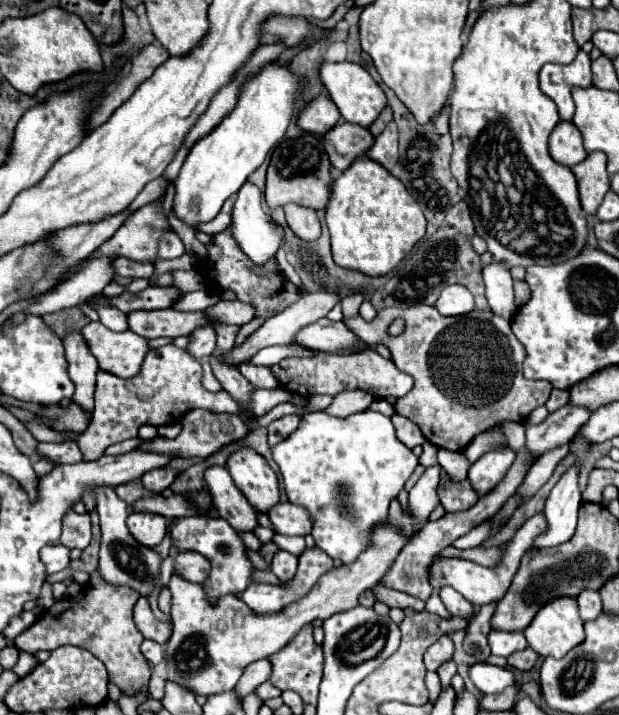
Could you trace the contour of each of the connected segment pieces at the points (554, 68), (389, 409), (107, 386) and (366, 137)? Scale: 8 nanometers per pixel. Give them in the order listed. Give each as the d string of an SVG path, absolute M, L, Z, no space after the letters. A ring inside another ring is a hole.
M583 50L571 64L545 64L539 72L541 90L557 104L557 112L561 120L573 120L575 104L571 98L571 90L575 86L589 88L593 82L591 60Z
M375 398L373 404L371 404L367 410L375 410L375 412L381 412L381 414L385 416L393 416L393 414L395 414L393 406L391 406L387 400L383 400L383 398Z
M165 344L161 348L153 348L147 352L143 360L141 372L133 378L119 378L111 372L97 372L97 388L95 388L95 408L89 428L79 436L77 444L83 452L85 460L97 460L103 456L103 450L115 442L123 442L129 438L137 438L137 430L141 424L175 424L183 418L187 410L205 408L209 412L227 412L227 414L245 414L245 406L225 390L207 392L203 388L203 370L197 358L193 358L187 350L177 348L175 344Z
M347 122L337 124L335 128L331 128L331 130L323 136L323 146L325 146L327 154L329 154L329 160L331 160L333 168L339 170L339 172L347 170L357 158L365 156L367 150L369 150L373 144L375 144L375 138L373 138L373 134L371 134L367 128L359 128L357 124L347 124Z

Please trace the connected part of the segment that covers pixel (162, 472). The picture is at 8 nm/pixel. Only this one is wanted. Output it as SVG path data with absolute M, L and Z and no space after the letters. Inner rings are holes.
M157 468L157 470L151 470L147 472L141 482L143 482L143 488L149 490L151 494L161 494L165 488L171 486L171 482L175 480L177 472L175 470L165 470L165 468Z

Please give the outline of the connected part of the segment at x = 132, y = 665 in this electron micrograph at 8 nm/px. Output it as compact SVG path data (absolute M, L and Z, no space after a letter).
M97 571L90 575L87 590L81 590L75 598L65 598L53 604L27 632L15 638L15 646L25 652L55 650L65 644L73 644L95 654L107 668L111 682L115 682L123 694L137 694L149 684L149 666L139 650L143 636L133 624L133 606L139 600L139 592L133 588L107 584Z

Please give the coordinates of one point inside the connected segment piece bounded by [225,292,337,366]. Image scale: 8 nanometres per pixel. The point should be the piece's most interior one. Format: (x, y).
(281, 329)

